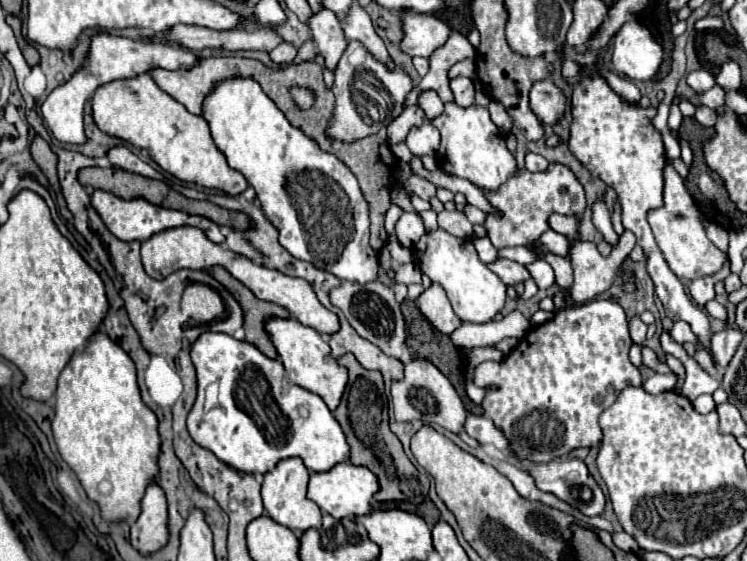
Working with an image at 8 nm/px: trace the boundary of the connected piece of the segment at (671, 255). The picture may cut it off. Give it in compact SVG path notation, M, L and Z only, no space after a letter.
M665 163L663 169L665 177L665 187L663 187L663 201L665 205L661 209L655 209L649 213L649 225L653 229L655 241L669 265L669 269L681 279L681 281L693 281L699 277L709 277L715 275L723 263L725 263L725 253L721 253L705 235L705 229L701 225L701 213L695 207L693 197L685 189L685 183L681 175L673 169L671 163Z

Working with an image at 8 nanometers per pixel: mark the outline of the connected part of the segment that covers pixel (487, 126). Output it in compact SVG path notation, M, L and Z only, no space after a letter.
M447 103L443 115L433 119L433 125L441 131L441 147L437 153L437 167L449 175L471 181L483 191L497 191L507 179L517 175L517 161L505 147L503 131L491 121L485 107L473 105L463 109L455 103Z

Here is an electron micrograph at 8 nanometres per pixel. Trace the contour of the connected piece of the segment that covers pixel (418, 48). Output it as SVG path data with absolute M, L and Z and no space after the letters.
M407 13L403 17L405 37L401 49L411 57L431 57L431 53L445 45L451 35L451 27L435 15Z

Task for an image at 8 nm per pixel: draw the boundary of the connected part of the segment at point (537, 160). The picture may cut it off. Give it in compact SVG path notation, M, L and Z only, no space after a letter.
M527 153L525 157L525 169L531 171L531 173L537 173L537 171L547 171L549 169L549 161L543 159L541 155L535 155L535 153Z

